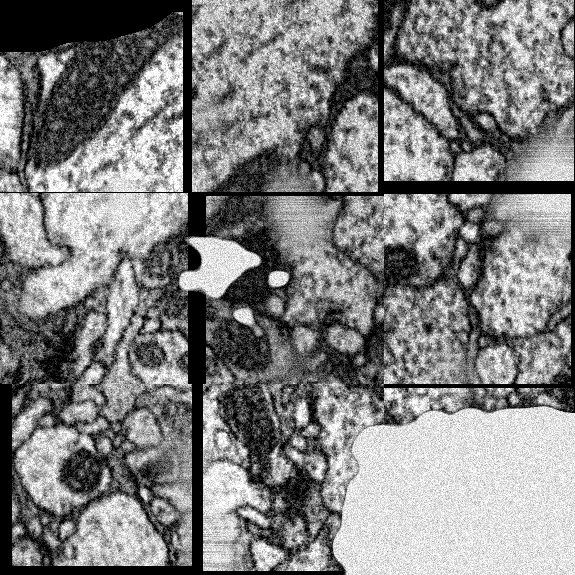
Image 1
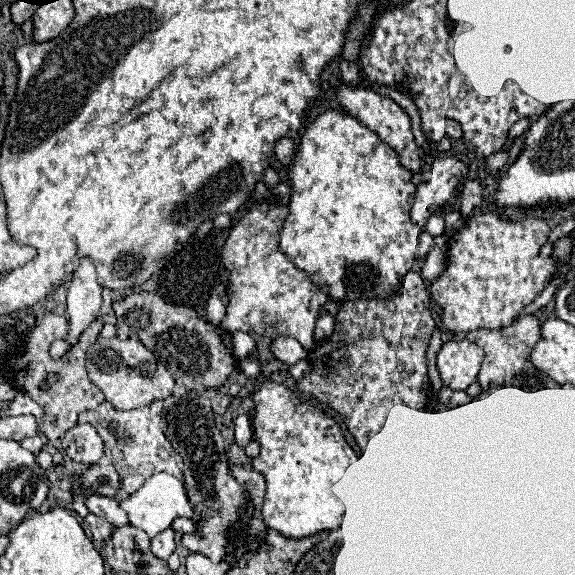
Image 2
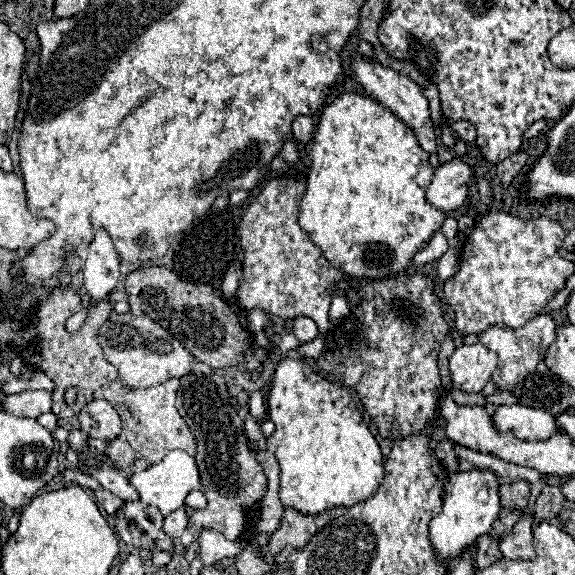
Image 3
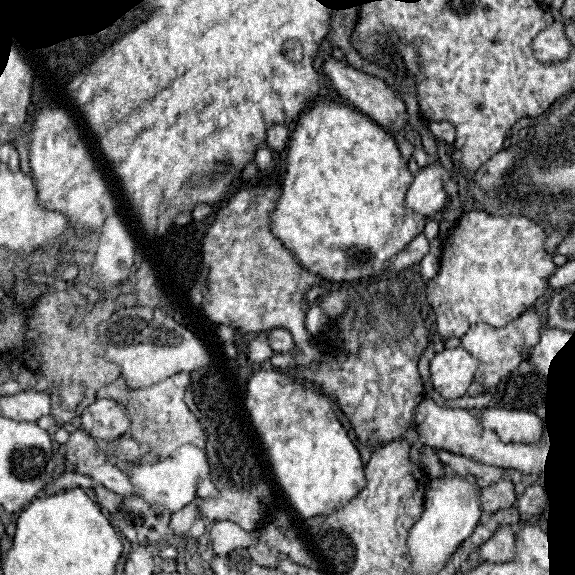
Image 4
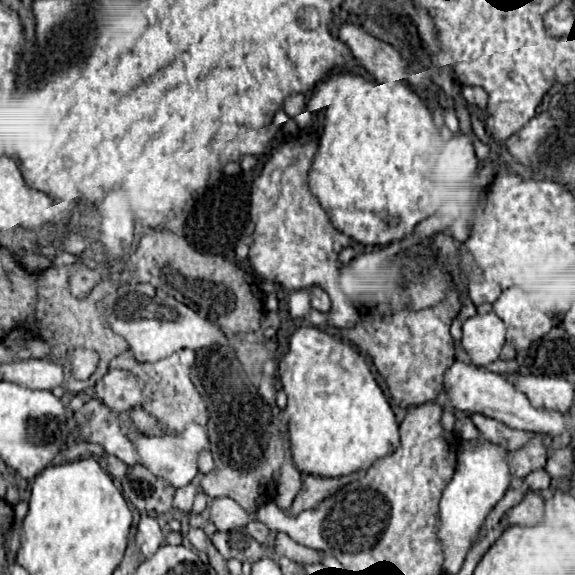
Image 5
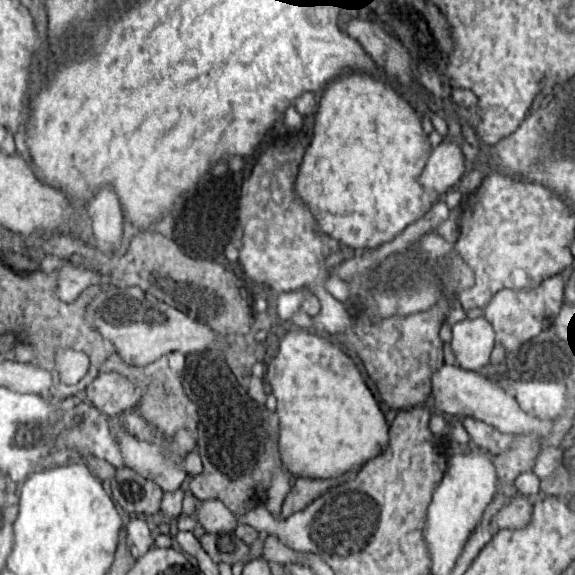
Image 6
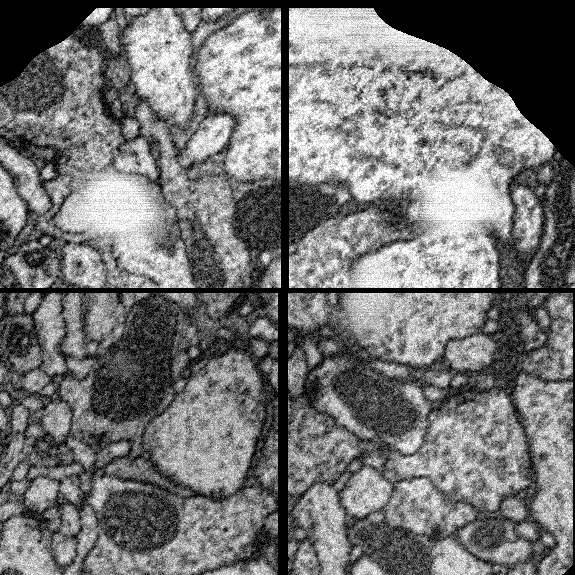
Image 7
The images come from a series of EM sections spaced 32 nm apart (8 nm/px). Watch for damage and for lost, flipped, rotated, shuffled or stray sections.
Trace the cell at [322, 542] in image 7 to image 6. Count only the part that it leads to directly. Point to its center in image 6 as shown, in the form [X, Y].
[457, 393]

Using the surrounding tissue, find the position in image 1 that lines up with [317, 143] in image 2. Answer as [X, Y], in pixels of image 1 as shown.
[348, 129]

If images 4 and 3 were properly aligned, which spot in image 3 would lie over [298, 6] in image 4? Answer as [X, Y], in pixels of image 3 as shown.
[324, 0]

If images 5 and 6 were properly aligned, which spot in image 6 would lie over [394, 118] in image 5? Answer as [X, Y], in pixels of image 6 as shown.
[384, 121]

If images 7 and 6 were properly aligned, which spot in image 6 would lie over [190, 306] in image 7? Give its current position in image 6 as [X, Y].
[221, 341]

